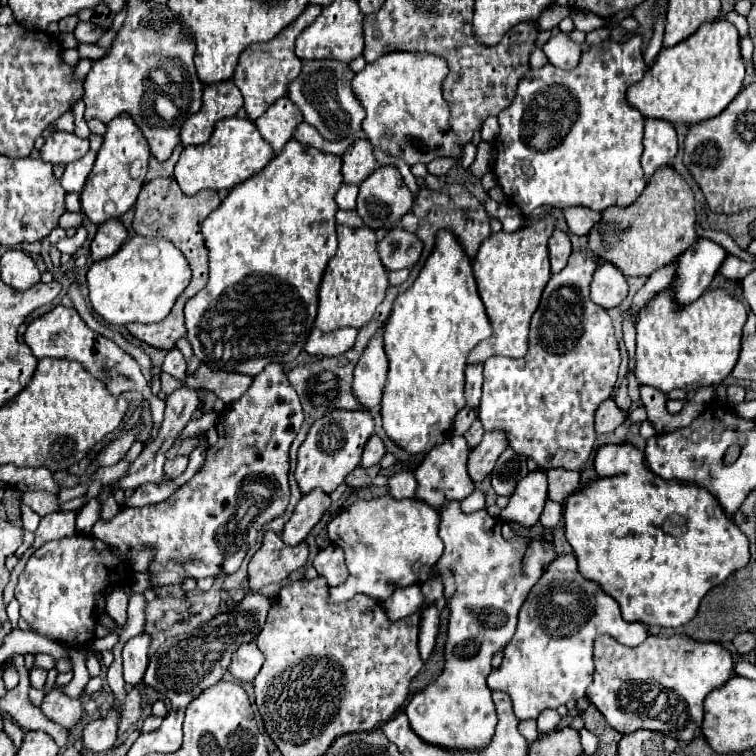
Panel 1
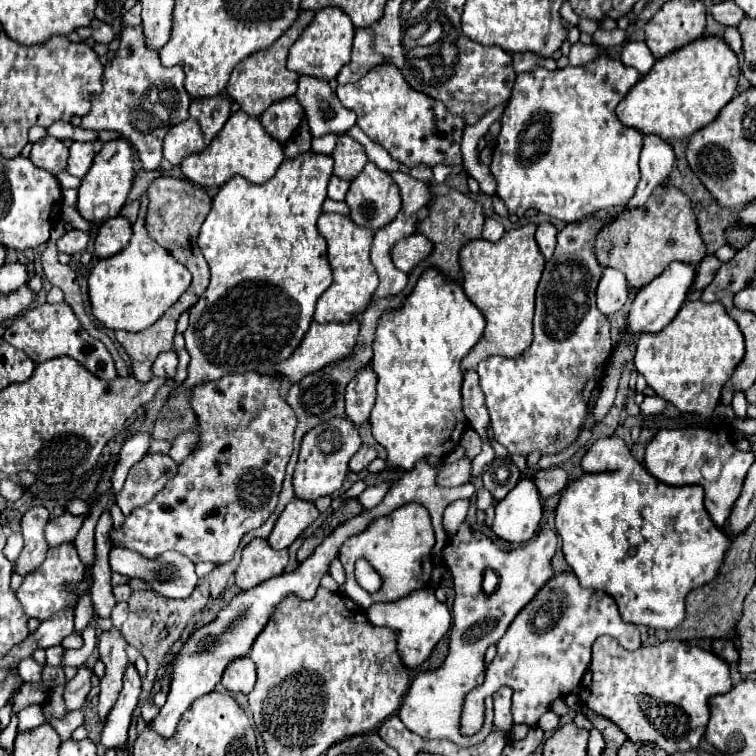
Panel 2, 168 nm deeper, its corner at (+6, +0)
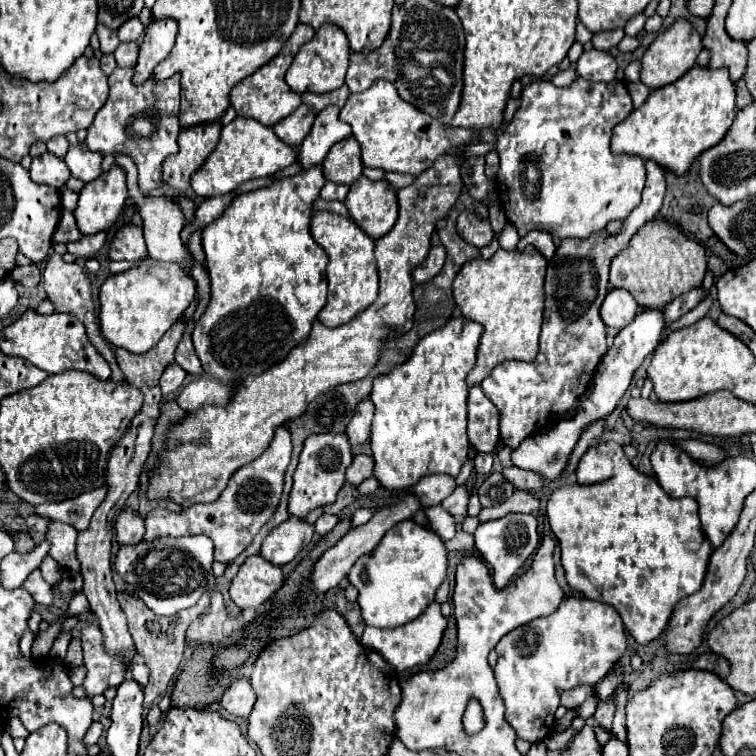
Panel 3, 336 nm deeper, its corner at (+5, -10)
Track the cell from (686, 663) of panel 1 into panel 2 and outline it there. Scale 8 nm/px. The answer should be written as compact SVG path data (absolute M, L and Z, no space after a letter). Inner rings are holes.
M600 636L592 646L592 664L580 682L578 700L620 726L632 742L656 742L676 754L698 746L710 718L708 698L730 688L728 662L708 650L666 640L628 652L614 638Z

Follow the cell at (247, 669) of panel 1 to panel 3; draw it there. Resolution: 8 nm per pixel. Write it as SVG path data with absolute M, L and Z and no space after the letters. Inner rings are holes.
M247 680L233 682L221 698L221 706L231 716L237 716L237 718L243 718L243 720L251 714L253 704L255 704L255 692L253 692L253 688Z

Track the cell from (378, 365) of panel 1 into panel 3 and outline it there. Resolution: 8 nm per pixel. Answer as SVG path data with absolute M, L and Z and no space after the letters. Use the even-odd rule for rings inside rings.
M365 398L357 410L355 416L351 418L351 422L347 424L347 436L349 436L349 444L363 444L369 440L371 434L371 420L373 420L373 402L369 398Z

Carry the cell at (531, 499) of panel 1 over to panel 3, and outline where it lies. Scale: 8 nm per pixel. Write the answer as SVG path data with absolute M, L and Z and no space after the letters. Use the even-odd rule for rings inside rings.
M509 514L501 520L491 520L479 524L475 530L475 548L483 562L491 568L491 578L495 588L505 588L513 574L523 566L523 562L533 554L539 544L537 536L537 520L533 514Z

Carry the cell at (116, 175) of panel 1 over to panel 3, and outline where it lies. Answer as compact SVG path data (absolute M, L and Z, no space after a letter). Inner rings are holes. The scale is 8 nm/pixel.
M115 166L93 182L87 182L79 192L75 220L81 234L97 234L109 230L119 218L127 198L125 172Z

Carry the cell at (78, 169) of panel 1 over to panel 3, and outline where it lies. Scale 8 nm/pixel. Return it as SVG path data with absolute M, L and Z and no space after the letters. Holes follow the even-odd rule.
M79 142L79 144L69 148L65 162L67 162L67 166L75 178L79 178L83 182L91 182L97 176L101 176L103 154L91 152L91 150L87 150L87 146L83 142Z

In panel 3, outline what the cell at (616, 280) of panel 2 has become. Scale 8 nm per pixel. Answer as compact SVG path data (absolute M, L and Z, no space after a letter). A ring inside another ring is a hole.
M611 290L601 304L601 318L609 328L625 328L637 316L637 302L625 290Z

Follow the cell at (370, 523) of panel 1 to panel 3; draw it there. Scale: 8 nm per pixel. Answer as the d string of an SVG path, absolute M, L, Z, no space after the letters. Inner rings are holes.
M405 520L393 526L371 554L353 564L349 580L359 590L357 602L365 622L369 626L395 628L415 620L433 602L437 588L447 580L447 548L437 534L413 520ZM363 572L367 580L361 578Z

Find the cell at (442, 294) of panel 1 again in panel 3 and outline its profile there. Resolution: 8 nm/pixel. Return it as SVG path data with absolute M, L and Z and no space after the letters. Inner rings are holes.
M463 316L451 318L449 324L419 340L405 364L373 380L373 476L389 492L407 490L421 478L421 474L447 474L457 478L461 466L469 460L469 386L465 378L475 368L481 334L481 324Z

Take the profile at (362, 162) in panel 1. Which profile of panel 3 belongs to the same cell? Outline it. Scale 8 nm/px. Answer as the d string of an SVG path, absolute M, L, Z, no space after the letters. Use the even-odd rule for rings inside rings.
M345 138L337 142L325 156L321 168L327 180L337 184L353 184L363 170L359 158L359 144L355 138Z

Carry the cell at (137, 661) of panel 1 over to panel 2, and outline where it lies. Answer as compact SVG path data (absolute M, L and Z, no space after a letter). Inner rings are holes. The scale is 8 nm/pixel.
M128 664L126 672L124 672L124 686L122 686L120 698L118 698L116 706L112 708L112 712L108 714L108 720L102 728L102 744L106 748L124 746L124 742L128 738L132 710L138 704L138 696L140 696L140 676L136 672L136 666Z

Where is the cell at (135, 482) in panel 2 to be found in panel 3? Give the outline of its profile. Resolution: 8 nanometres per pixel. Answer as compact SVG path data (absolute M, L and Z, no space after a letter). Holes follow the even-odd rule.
M121 512L115 522L115 542L121 544L137 544L143 540L145 524L143 518L135 512Z

